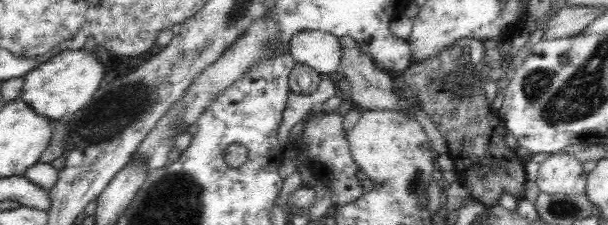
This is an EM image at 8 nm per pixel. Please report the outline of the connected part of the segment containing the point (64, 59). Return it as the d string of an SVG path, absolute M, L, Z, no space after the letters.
M83 49L63 50L24 76L20 98L28 103L35 114L48 118L52 122L58 122L65 115L72 115L77 110L81 110L93 98L103 74L105 70L95 60L95 54Z

